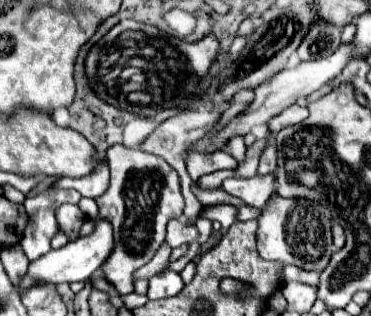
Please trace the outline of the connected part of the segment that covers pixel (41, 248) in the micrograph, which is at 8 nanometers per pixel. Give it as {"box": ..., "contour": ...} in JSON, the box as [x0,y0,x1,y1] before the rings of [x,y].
{"box":[20,186,80,262],"contour":[[[48,186],[38,194],[26,198],[24,208],[28,210],[30,222],[28,222],[28,230],[24,230],[24,238],[20,240],[20,246],[30,262],[50,252],[50,240],[58,230],[56,206],[62,206],[66,202],[78,204],[78,200],[80,194],[76,190],[62,190],[54,186]]]}

